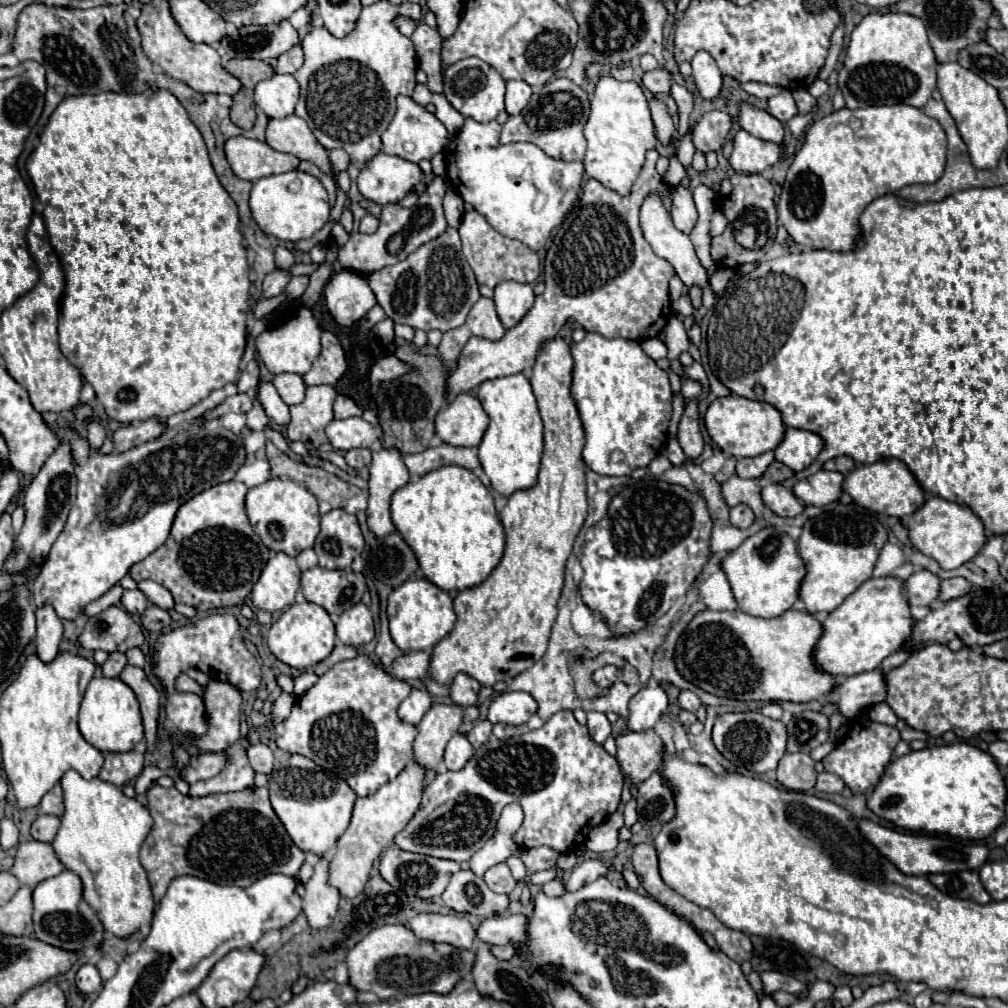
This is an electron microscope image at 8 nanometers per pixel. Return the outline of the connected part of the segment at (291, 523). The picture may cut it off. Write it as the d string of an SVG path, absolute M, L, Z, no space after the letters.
M274 477L258 487L252 487L246 495L246 513L264 545L272 551L282 551L290 557L296 557L302 549L312 547L320 531L320 513L316 497L304 485L290 479Z

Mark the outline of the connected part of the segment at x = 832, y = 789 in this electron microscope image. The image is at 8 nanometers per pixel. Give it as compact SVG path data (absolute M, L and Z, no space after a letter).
M820 773L818 775L818 783L816 783L816 791L824 791L824 793L842 793L844 789L844 781L838 775L832 773Z

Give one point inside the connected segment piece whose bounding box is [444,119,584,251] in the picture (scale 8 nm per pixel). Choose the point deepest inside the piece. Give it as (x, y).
(523, 193)

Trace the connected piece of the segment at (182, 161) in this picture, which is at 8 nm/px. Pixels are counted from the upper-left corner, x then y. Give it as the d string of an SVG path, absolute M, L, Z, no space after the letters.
M148 89L140 95L100 93L64 99L44 127L40 145L28 157L26 171L34 183L40 203L46 205L42 215L48 239L58 253L66 275L66 291L60 315L62 353L94 387L96 397L104 405L110 419L128 425L132 421L146 421L152 417L170 417L180 411L188 411L206 399L214 389L222 389L224 385L238 379L240 361L246 347L246 319L250 311L250 267L246 261L246 247L242 243L244 237L240 231L242 227L238 209L214 173L200 131L194 127L186 109L172 93L162 89Z

